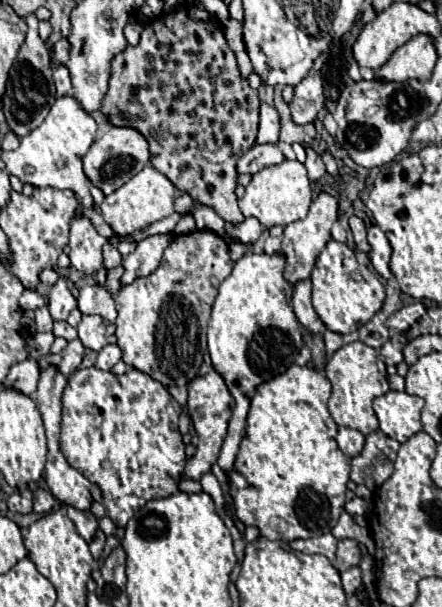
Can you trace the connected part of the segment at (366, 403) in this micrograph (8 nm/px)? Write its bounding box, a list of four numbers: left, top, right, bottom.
[326,341,389,435]

